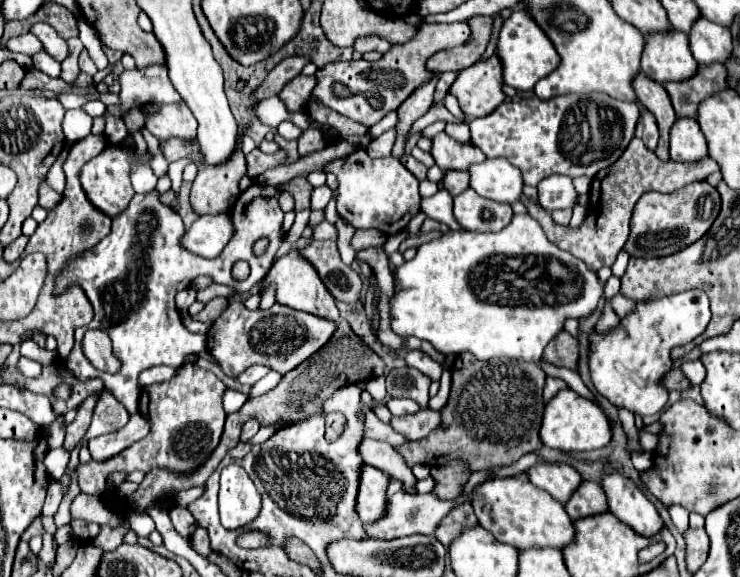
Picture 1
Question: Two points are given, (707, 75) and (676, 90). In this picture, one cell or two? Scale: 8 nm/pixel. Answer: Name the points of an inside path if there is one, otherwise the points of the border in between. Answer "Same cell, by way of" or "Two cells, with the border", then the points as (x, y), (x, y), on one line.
Same cell, by way of (691, 82)

